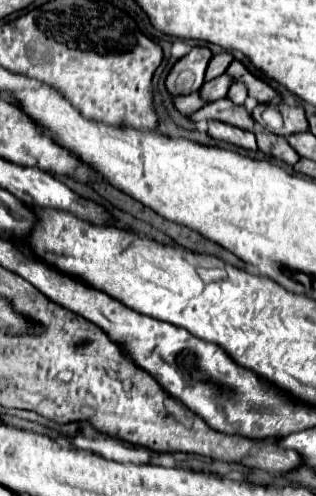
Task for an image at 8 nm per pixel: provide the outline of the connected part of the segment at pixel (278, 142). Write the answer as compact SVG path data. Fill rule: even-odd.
M265 130L257 132L255 136L257 136L259 150L265 152L267 156L279 158L289 166L293 166L299 160L299 154L289 146L289 142L283 136L277 136L277 134L271 134L271 132L265 132Z

